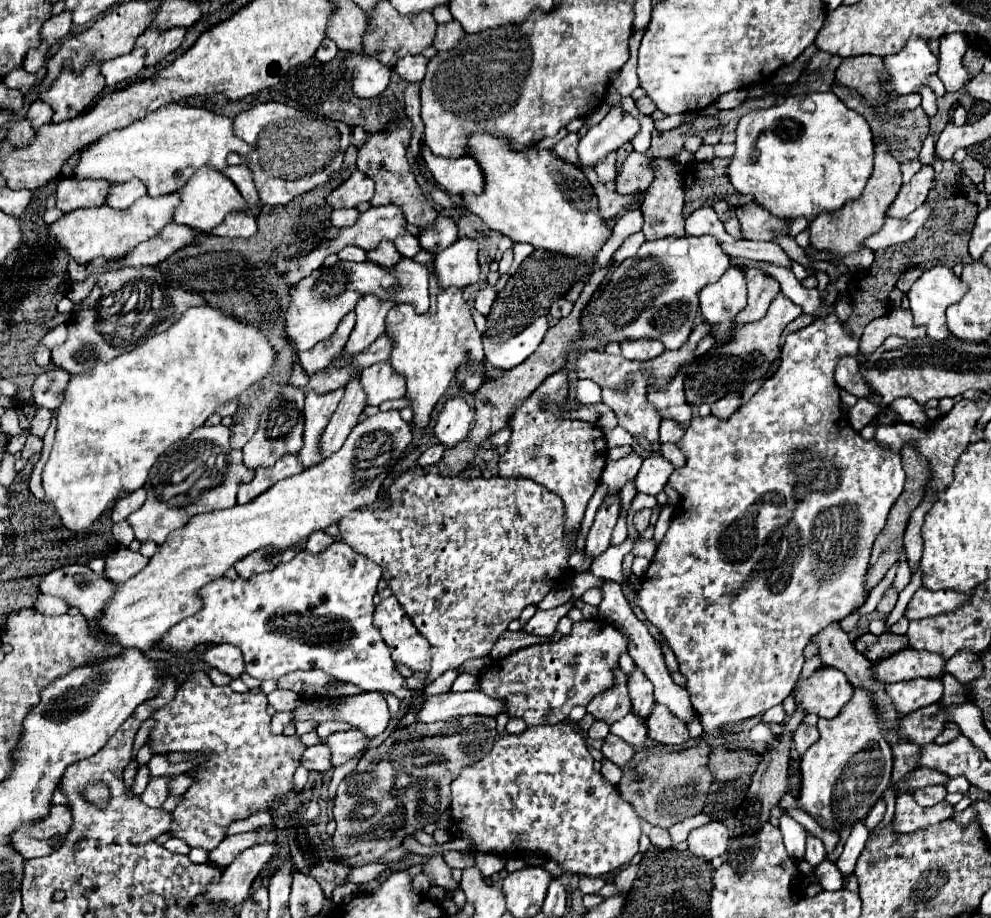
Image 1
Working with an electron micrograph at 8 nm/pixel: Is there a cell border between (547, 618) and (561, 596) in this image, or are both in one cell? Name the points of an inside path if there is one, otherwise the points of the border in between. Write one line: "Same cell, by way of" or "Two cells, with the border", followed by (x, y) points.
Two cells, with the border (537, 610), (552, 610), (552, 608), (558, 608), (558, 606), (562, 606), (566, 603), (572, 602)

